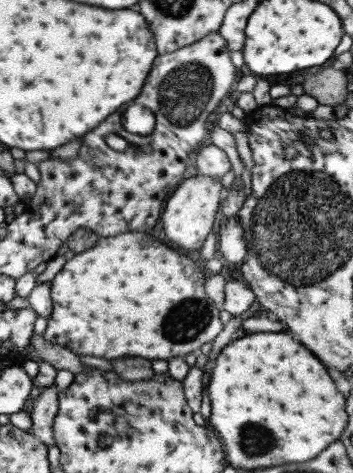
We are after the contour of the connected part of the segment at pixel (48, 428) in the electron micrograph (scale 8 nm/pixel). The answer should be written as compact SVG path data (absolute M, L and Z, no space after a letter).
M53 384L42 386L29 413L32 425L28 432L45 446L54 446L52 424L58 409L57 393Z

